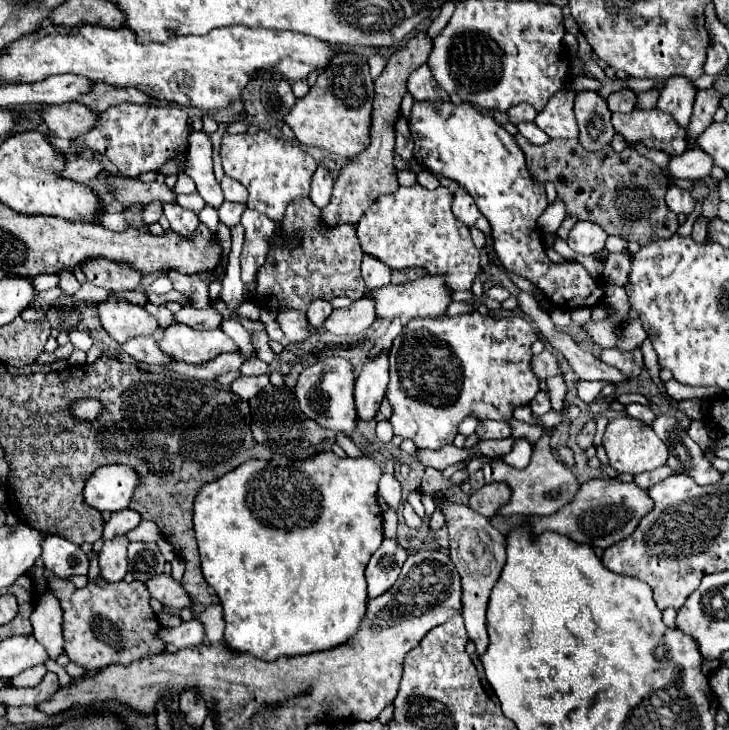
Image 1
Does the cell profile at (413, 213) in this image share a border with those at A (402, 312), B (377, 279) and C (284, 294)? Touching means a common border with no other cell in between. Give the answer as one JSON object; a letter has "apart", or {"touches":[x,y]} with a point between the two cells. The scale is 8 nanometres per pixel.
{"A":{"touches":[443,280]},"B":{"touches":[380,261]},"C":{"touches":[358,241]}}

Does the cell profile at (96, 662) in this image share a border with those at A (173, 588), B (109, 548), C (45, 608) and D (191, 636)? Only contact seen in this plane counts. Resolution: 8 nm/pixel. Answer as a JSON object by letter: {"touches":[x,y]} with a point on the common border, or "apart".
{"A":{"touches":[147,590]},"B":{"touches":[110,580]},"C":{"touches":[62,616]},"D":{"touches":[161,638]}}

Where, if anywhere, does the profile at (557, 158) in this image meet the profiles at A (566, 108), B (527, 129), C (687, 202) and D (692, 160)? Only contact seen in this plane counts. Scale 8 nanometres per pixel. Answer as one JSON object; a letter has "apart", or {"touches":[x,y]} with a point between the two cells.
{"A":{"touches":[564,138]},"B":{"touches":[531,141]},"C":{"touches":[666,202]},"D":{"touches":[664,174]}}

